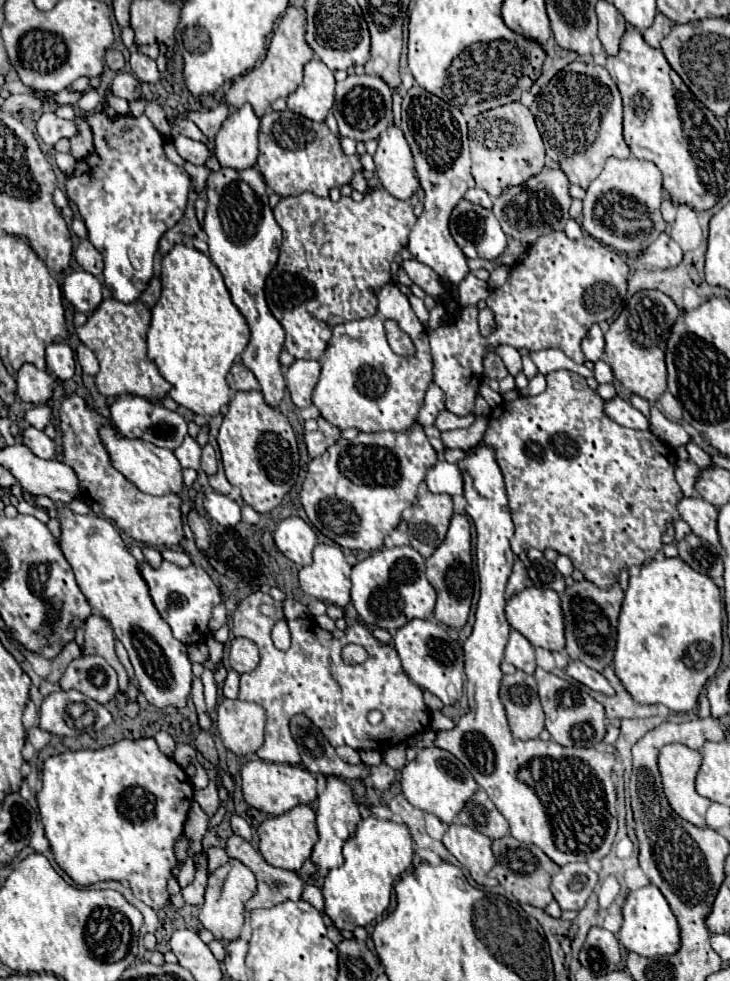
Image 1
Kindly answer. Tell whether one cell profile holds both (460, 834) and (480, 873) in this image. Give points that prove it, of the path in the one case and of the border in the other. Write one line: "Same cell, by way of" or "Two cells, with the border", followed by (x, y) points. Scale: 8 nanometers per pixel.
Same cell, by way of (479, 870)

